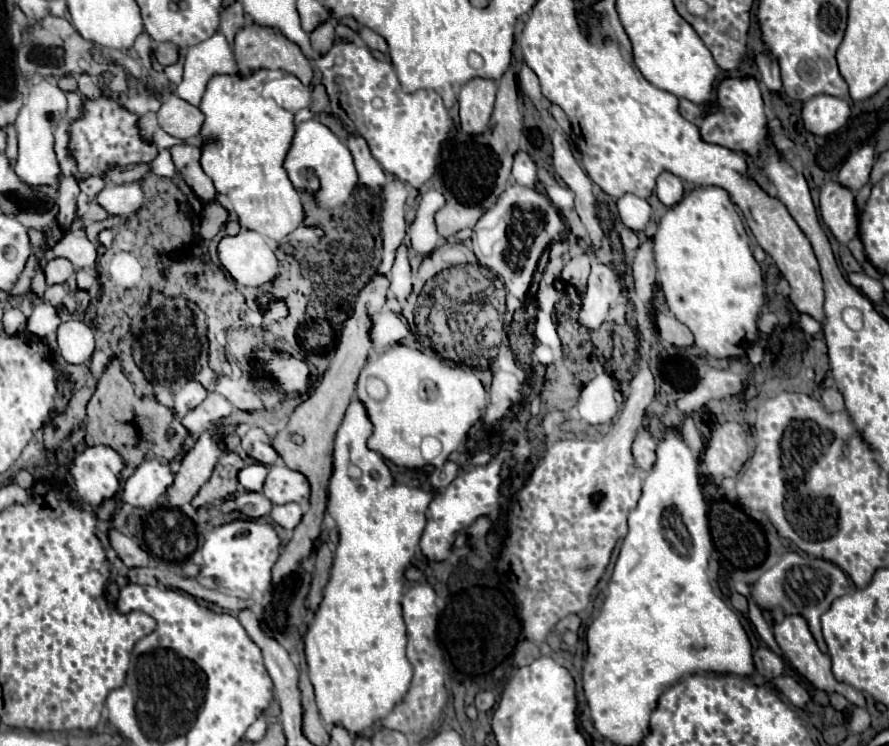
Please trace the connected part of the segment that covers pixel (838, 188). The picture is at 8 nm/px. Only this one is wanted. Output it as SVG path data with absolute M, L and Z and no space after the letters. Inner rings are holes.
M827 183L819 195L821 219L839 243L849 243L857 235L857 209L855 197L839 183Z

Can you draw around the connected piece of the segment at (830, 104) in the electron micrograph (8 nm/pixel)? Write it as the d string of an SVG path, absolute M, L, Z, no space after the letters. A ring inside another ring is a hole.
M831 95L811 97L801 109L805 129L819 137L831 135L837 129L841 129L847 123L849 115L851 115L851 109L847 101Z

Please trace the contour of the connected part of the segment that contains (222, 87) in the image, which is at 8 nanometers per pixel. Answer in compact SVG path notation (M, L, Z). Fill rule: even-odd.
M257 71L249 77L239 75L217 75L209 81L203 101L199 105L201 113L205 115L205 123L201 127L203 137L203 155L201 167L213 179L217 193L223 193L231 199L235 213L239 215L241 227L249 231L257 231L273 241L285 241L301 223L305 221L305 209L301 203L299 191L291 185L285 169L283 159L291 147L291 139L295 133L293 113L279 107L273 99L263 99L263 85L271 81L277 73L283 71Z

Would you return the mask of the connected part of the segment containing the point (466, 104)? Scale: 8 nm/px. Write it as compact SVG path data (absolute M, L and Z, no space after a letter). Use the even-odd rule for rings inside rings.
M475 77L471 79L459 95L459 115L461 115L461 127L463 131L477 135L483 133L489 125L493 103L495 103L495 91L497 85L493 79Z

